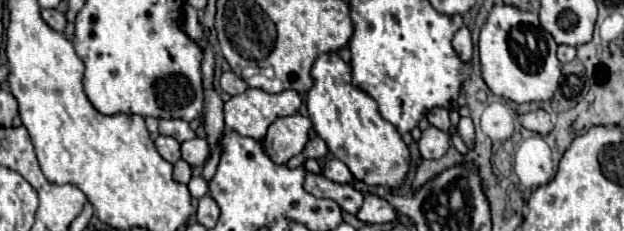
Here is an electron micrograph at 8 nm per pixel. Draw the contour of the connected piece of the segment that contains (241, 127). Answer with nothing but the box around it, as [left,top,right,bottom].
[224,88,302,140]

